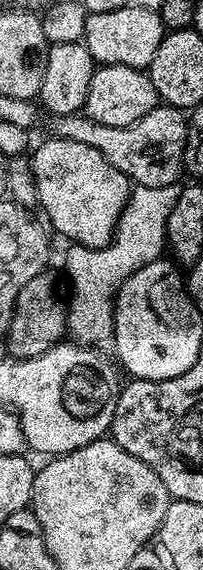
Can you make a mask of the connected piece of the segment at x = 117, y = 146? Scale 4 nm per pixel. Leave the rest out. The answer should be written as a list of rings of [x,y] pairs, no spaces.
[[[156,105],[152,111],[145,113],[141,121],[133,121],[128,127],[101,125],[85,113],[78,115],[51,115],[50,134],[56,139],[81,141],[89,149],[97,149],[109,165],[125,173],[132,184],[140,187],[173,185],[179,183],[184,174],[183,154],[185,153],[186,114],[180,108]]]

